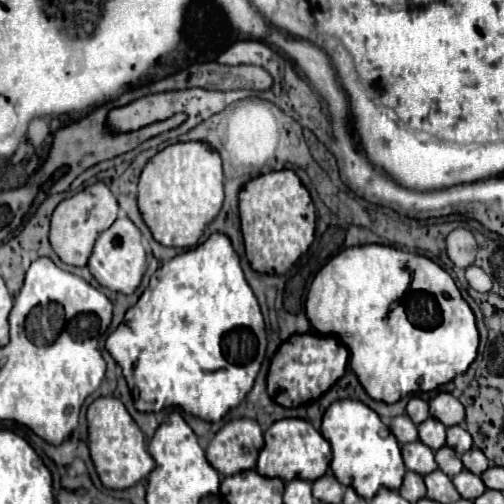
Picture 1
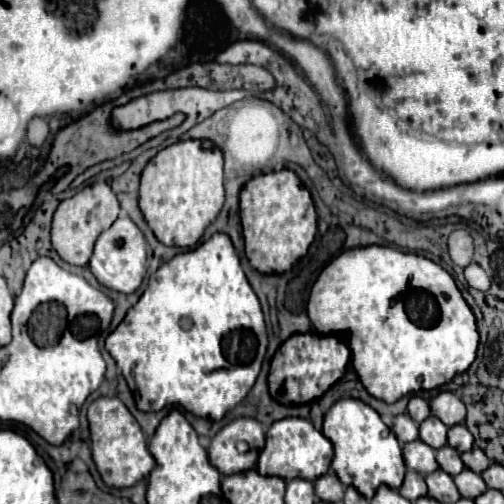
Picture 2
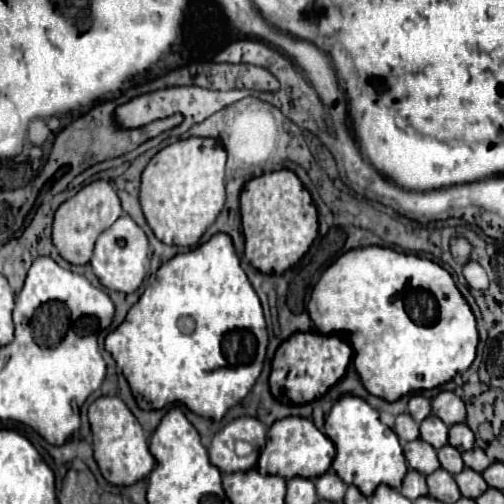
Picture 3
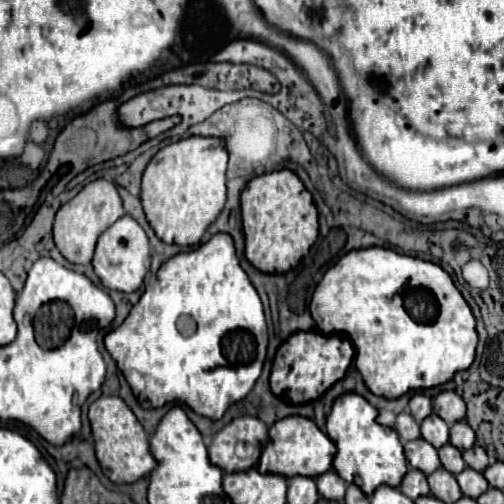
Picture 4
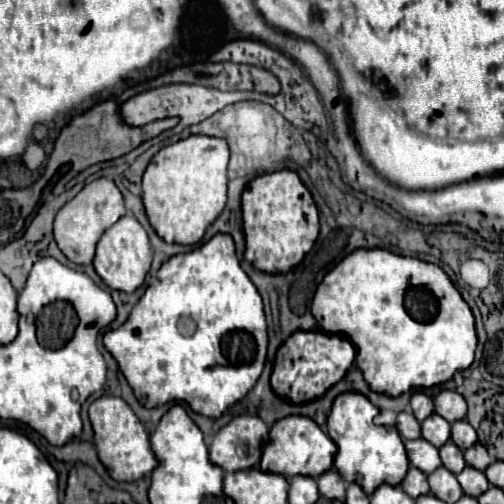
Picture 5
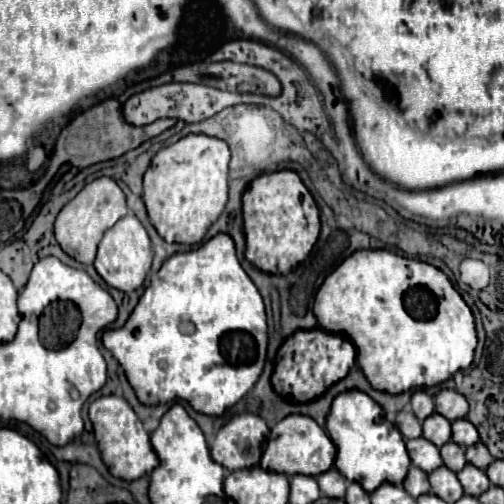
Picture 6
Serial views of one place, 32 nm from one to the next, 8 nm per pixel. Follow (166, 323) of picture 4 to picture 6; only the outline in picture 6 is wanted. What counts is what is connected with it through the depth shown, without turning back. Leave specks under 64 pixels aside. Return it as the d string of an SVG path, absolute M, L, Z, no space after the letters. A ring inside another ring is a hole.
M220 234L196 250L172 254L140 296L128 322L120 330L106 330L102 344L122 364L126 378L142 404L156 406L180 398L190 402L192 408L202 414L218 416L234 406L256 384L266 360L266 328L262 296L240 266L234 240L228 234Z

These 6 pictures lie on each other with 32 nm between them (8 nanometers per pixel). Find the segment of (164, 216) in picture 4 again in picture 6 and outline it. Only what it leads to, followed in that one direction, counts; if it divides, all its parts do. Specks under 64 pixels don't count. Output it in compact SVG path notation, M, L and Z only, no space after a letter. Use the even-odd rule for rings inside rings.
M188 134L172 146L162 148L150 162L150 168L144 174L144 204L150 216L150 222L166 242L180 244L198 244L202 242L206 230L218 220L226 202L228 202L228 162L230 150L228 144L220 138L206 134Z

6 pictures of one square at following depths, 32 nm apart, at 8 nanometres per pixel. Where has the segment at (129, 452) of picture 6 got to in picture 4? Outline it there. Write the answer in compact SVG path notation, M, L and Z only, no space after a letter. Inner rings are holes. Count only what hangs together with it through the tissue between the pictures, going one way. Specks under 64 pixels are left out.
M100 396L90 404L88 418L92 424L98 462L112 482L132 484L156 468L156 460L148 446L148 434L120 396Z

